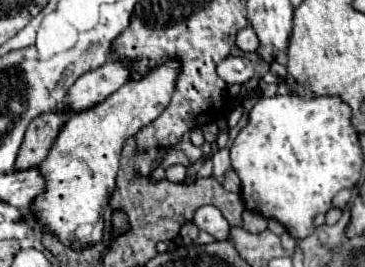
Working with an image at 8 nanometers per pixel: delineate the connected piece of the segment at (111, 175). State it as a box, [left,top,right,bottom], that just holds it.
[34,59,182,247]

